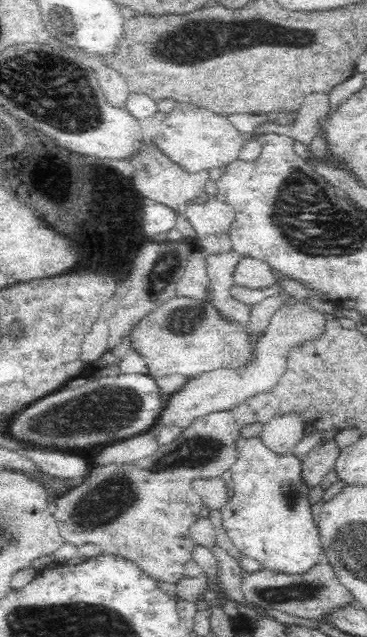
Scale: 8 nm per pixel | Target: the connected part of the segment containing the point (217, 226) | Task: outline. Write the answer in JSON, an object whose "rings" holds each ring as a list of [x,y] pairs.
{"rings":[[[209,196],[205,202],[193,202],[187,206],[187,218],[201,234],[213,234],[227,230],[233,220],[234,208],[224,198]]]}

